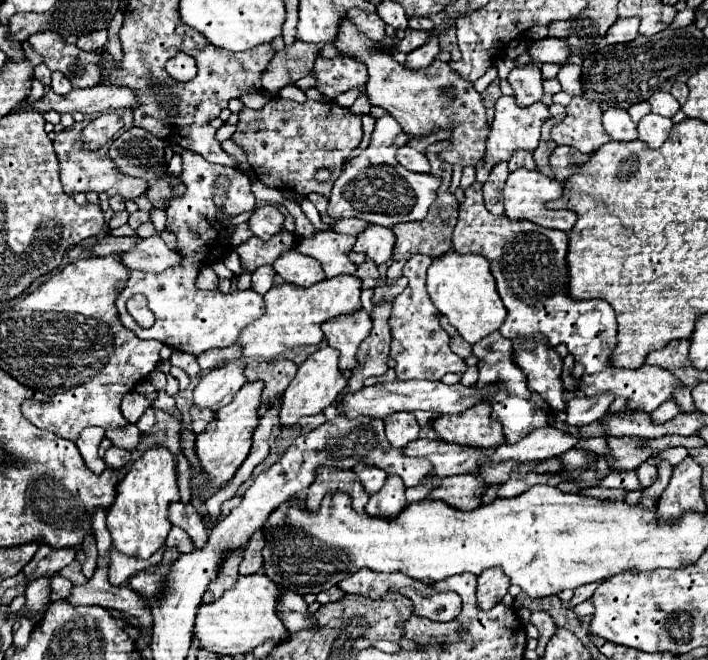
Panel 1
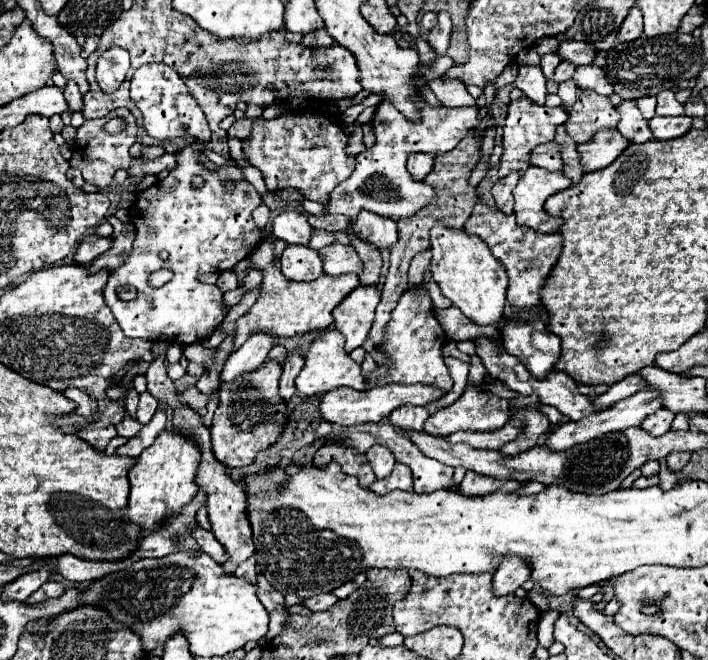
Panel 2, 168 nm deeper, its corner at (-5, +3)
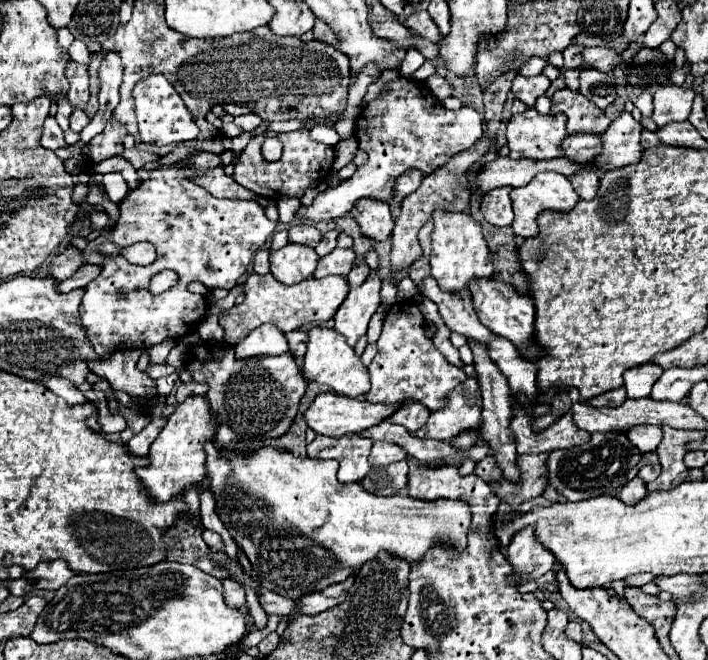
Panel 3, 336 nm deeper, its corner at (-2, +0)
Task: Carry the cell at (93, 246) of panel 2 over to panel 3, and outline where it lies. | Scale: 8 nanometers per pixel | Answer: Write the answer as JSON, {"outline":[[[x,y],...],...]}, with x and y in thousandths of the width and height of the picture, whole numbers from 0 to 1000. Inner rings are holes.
{"outline":[[[106,374],[83,377],[83,383],[69,398],[69,420],[75,420],[78,426],[86,429],[95,420],[100,420],[114,402],[117,402],[117,386],[112,377],[106,377]]]}

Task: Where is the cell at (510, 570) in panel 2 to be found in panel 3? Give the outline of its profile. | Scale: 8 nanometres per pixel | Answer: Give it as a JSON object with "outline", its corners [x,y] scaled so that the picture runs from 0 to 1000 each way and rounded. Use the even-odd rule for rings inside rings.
{"outline":[[[753,798],[733,802],[719,823],[719,853],[727,859],[727,871],[733,880],[758,877],[781,862],[784,844],[770,832],[758,814]]]}

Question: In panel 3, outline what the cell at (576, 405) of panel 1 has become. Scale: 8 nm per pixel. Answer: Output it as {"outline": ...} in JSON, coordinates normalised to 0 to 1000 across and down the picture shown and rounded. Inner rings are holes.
{"outline":[[[911,550],[905,556],[894,556],[888,559],[880,571],[883,571],[883,589],[886,589],[886,602],[888,605],[905,605],[905,602],[917,602],[922,580],[934,571],[936,559],[931,553],[922,550]]]}

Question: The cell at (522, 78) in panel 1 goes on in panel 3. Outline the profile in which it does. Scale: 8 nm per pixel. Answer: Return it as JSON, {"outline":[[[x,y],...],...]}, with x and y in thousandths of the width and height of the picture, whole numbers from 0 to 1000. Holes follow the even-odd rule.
{"outline":[[[730,114],[725,120],[725,144],[739,153],[744,162],[753,162],[756,150],[770,144],[770,138],[775,135],[778,123],[770,117],[770,114],[758,114],[758,117],[739,117],[739,114]]]}

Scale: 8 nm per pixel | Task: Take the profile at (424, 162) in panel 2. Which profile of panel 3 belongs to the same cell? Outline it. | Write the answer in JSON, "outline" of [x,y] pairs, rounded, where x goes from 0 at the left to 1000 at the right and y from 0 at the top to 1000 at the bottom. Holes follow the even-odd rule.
{"outline":[[[581,256],[581,259],[569,262],[566,268],[561,268],[561,283],[558,283],[558,302],[555,302],[555,308],[564,314],[566,305],[569,305],[575,295],[581,295],[583,289],[589,289],[595,271],[597,271],[597,262],[589,259],[589,256]]]}

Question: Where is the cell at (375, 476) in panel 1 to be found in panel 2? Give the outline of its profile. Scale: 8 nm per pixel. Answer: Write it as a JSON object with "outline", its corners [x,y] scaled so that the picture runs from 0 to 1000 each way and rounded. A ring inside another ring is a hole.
{"outline":[[[525,676],[517,685],[517,694],[520,694],[520,700],[523,700],[523,706],[525,706],[525,712],[528,712],[534,727],[545,724],[554,715],[554,709],[556,709],[556,691],[542,676]]]}

